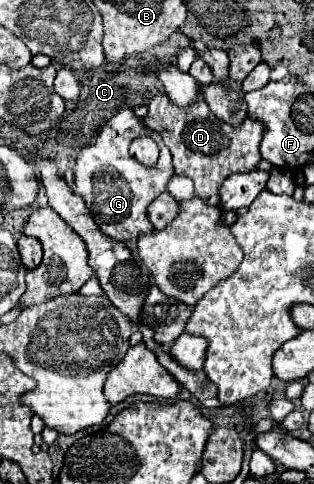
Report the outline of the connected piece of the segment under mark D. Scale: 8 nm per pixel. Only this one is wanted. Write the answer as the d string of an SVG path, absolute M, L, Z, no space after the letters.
M165 94L155 96L149 102L149 112L143 118L143 124L149 130L155 130L163 136L165 146L173 154L173 168L177 176L187 176L195 184L197 196L207 202L215 204L219 200L219 188L225 178L237 172L251 172L255 170L257 162L261 160L259 154L259 142L263 134L263 124L257 120L247 118L239 128L227 126L225 122L219 122L215 114L211 114L209 106L205 102L199 102L195 110L179 110L177 106L171 106L169 98Z

